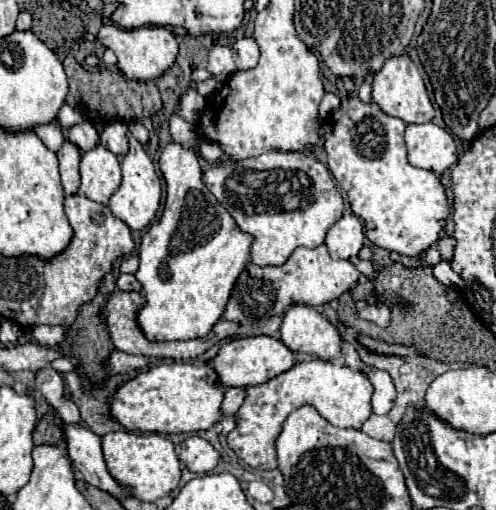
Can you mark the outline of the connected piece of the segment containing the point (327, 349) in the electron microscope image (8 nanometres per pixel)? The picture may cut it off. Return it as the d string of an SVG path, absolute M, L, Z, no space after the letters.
M294 304L282 318L282 342L294 352L316 354L324 360L340 356L340 334L324 314L308 304Z

